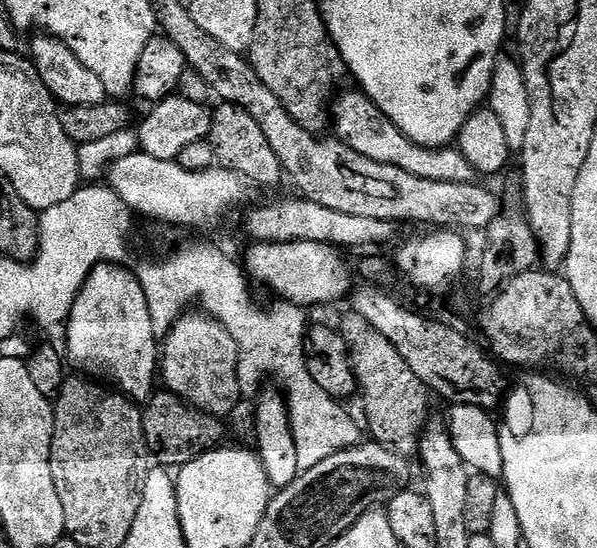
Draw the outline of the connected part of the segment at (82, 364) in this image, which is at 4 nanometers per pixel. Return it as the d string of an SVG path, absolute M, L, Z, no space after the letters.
M92 265L79 288L65 323L65 358L79 369L76 371L95 380L106 380L126 397L142 404L156 389L157 367L161 362L157 346L155 350L157 336L153 332L147 292L144 283L136 275L135 279L125 267L103 265Z

